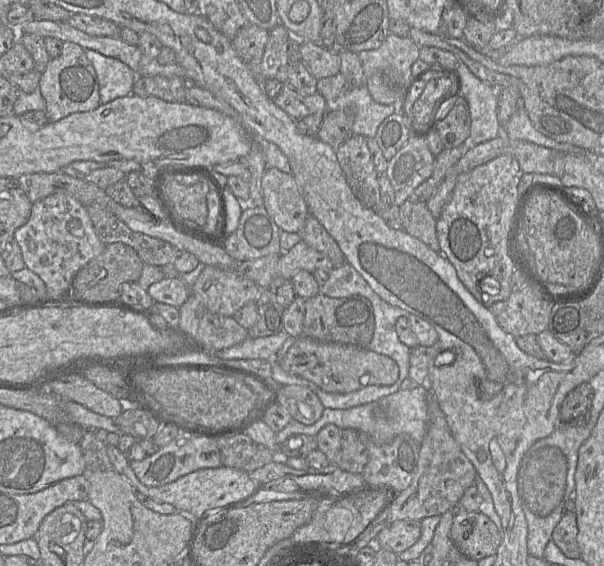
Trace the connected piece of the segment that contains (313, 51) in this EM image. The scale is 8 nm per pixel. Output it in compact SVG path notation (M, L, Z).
M299 41L299 53L306 68L317 80L340 72L340 60L335 49L327 49L310 41Z

